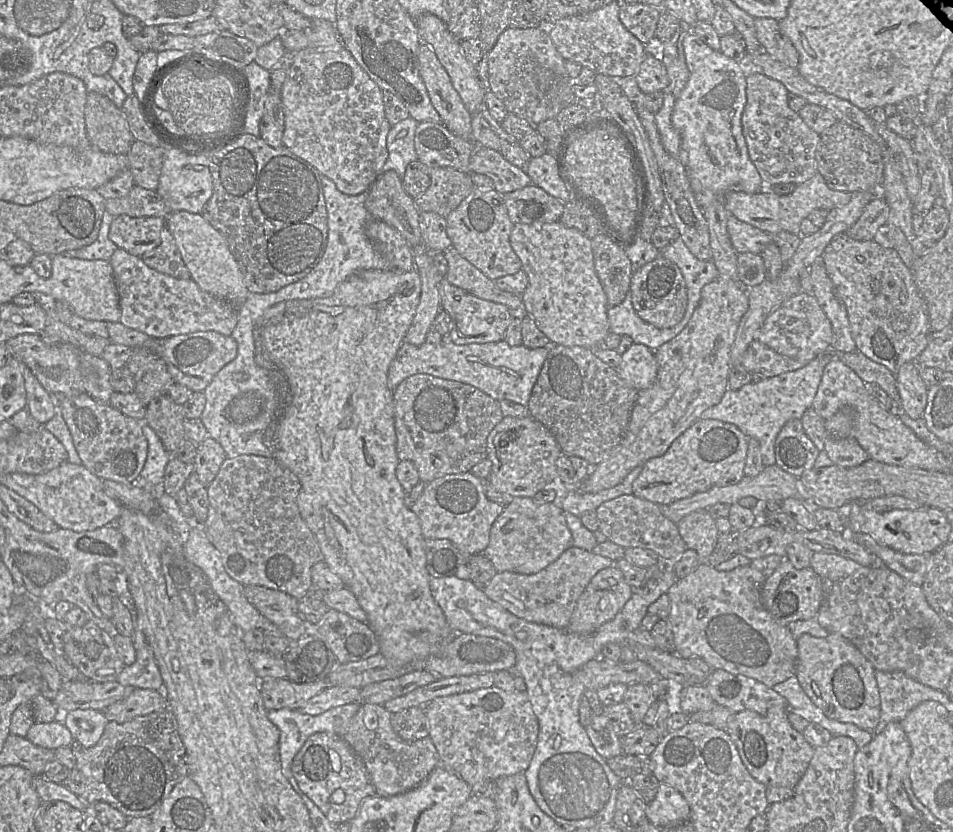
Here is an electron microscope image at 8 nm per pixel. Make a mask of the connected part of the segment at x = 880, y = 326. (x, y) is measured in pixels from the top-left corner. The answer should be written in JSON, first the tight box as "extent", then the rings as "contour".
{"extent":[820,233,932,376],"contour":[[[842,233],[830,241],[820,261],[847,309],[856,350],[888,368],[894,376],[904,363],[916,361],[927,347],[932,331],[924,299],[918,291],[911,270],[902,262],[898,253],[885,243],[875,240],[857,241]]]}

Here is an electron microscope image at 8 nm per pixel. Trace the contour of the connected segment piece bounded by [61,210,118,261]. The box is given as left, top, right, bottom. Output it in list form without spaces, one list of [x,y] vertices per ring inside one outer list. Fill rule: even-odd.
[[[106,210],[103,214],[98,238],[90,245],[84,246],[79,249],[68,250],[63,253],[65,257],[86,259],[86,260],[106,260],[109,261],[113,253],[118,248],[109,237],[108,233],[110,225],[113,221],[113,216]]]

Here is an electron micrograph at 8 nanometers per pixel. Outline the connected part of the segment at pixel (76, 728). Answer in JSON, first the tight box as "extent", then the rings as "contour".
{"extent":[60,709,108,747],"contour":[[[77,709],[62,713],[60,720],[70,731],[73,741],[83,747],[93,747],[103,734],[108,720],[102,712],[93,709]]]}

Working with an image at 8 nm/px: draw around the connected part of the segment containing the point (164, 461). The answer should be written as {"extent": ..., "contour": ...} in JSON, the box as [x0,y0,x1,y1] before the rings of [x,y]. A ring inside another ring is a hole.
{"extent":[131,422,172,490],"contour":[[[144,422],[142,431],[148,442],[148,454],[140,475],[131,484],[143,489],[160,490],[172,454],[164,448],[154,430]]]}

